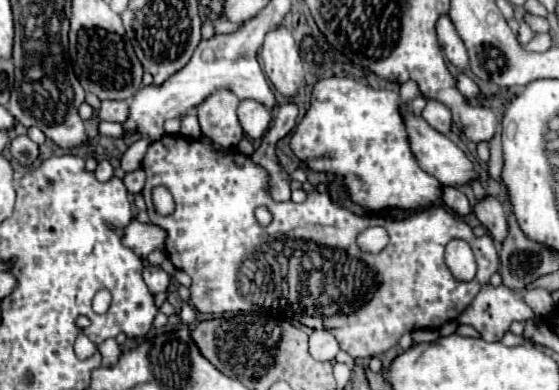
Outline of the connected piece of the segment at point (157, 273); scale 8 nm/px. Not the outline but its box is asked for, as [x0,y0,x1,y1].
[143,259,169,293]

